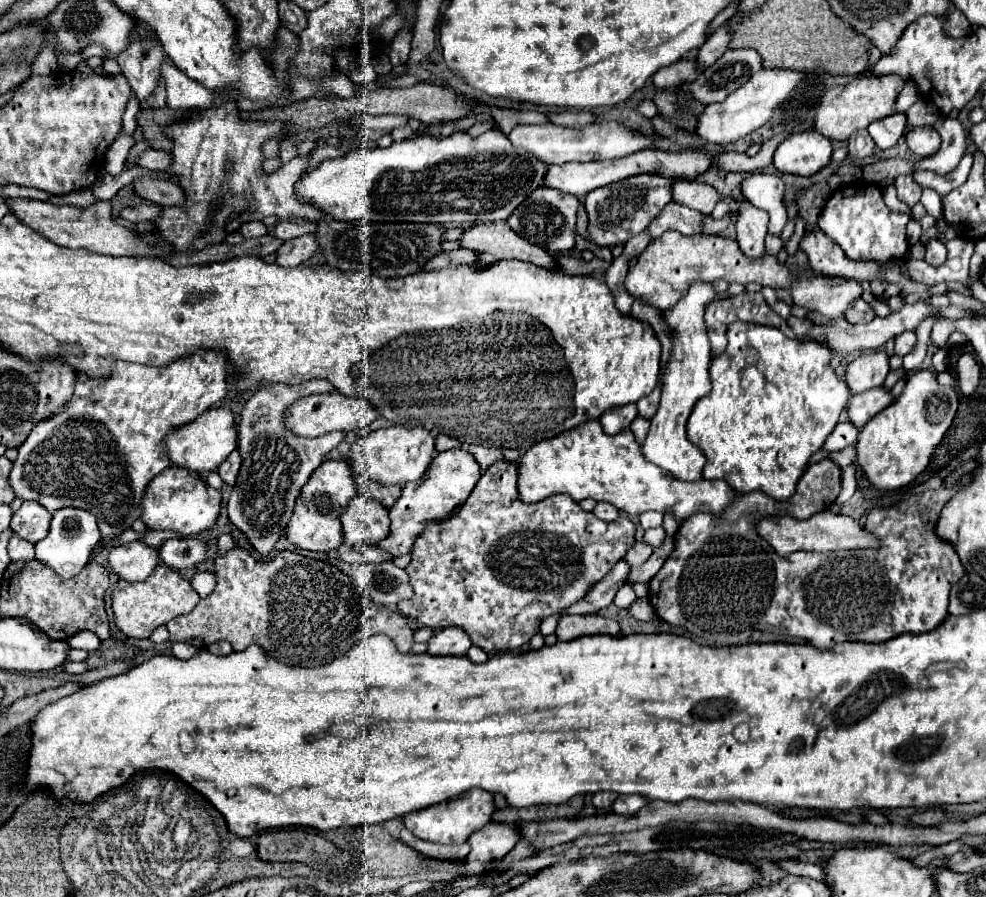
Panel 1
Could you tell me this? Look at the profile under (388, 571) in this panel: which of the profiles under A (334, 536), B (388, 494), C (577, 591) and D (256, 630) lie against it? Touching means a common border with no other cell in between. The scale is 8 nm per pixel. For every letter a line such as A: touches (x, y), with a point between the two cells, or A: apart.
A: apart
B: apart
C: touches (409, 585)
D: touches (378, 603)

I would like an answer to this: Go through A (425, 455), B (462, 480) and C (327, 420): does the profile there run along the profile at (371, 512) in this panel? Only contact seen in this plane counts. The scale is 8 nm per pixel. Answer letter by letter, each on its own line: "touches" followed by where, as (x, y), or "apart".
A: apart
B: touches (389, 527)
C: apart

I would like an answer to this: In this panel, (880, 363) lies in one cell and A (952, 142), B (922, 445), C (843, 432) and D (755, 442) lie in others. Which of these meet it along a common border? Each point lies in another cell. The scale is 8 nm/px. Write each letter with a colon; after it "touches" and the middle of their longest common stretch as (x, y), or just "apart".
A: apart
B: apart
C: apart
D: touches (848, 386)

